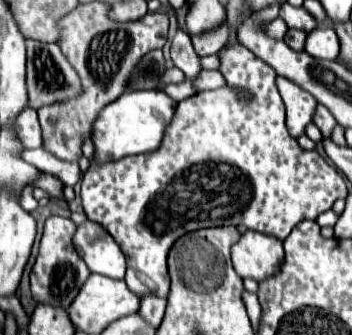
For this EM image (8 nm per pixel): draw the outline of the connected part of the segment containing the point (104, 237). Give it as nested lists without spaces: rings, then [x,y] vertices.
[[[85,220],[79,224],[73,236],[73,246],[91,272],[119,280],[125,276],[125,256],[119,244],[97,222]]]

